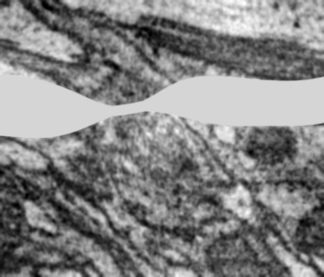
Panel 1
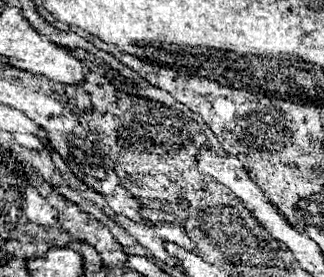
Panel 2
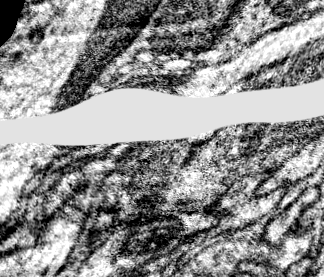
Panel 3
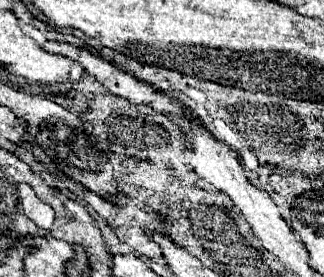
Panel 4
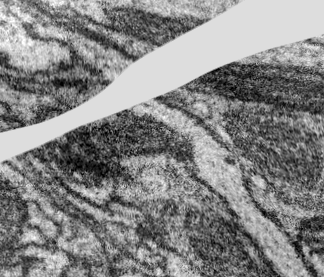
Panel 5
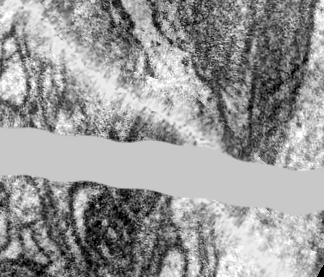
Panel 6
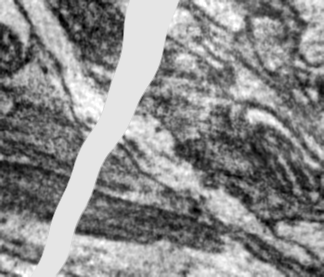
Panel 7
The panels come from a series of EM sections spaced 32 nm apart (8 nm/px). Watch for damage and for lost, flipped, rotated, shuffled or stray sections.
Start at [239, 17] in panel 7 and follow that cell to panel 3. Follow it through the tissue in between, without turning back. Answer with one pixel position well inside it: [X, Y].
[274, 234]

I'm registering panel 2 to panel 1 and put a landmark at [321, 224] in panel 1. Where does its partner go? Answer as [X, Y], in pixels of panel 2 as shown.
[318, 207]

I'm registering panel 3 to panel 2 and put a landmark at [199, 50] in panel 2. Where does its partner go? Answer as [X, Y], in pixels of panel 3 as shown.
[85, 58]

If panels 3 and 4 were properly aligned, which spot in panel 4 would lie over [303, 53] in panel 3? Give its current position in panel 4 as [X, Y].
[267, 248]

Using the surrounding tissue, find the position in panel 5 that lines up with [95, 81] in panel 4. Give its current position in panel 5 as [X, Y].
[88, 64]

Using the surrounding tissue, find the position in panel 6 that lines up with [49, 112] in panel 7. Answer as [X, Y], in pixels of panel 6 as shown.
[192, 27]

